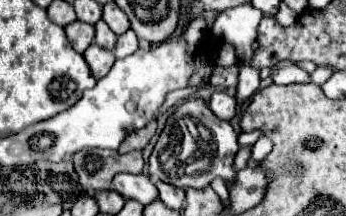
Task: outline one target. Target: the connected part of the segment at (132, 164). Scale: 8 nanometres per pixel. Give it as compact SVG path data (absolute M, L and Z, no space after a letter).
M87 150L77 152L73 164L81 186L93 190L109 190L113 176L119 172L139 174L143 170L141 152L119 154L117 150Z

